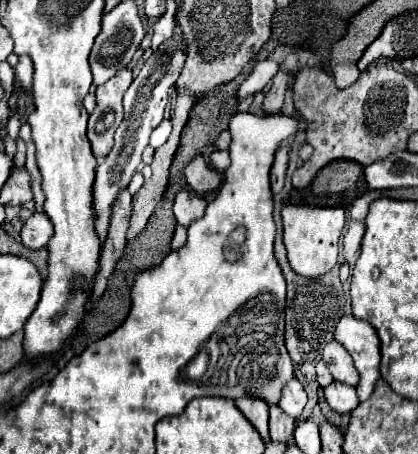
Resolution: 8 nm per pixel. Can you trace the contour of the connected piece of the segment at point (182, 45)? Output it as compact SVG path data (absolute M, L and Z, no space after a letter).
M174 27L174 35L172 39L166 39L144 63L144 67L140 69L138 77L134 77L132 85L128 87L126 95L124 95L124 119L120 123L120 127L116 129L114 135L114 147L112 151L98 161L96 165L96 179L94 179L94 231L100 239L100 247L104 247L106 239L108 239L108 227L110 227L110 219L112 219L112 207L116 203L116 197L122 189L126 189L136 173L136 167L142 161L142 151L148 145L150 133L160 125L162 115L164 115L164 107L168 101L168 89L176 83L184 61L186 61L186 53L188 53L188 43L186 39L182 39L182 33L178 27Z

